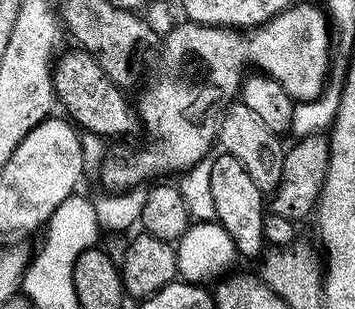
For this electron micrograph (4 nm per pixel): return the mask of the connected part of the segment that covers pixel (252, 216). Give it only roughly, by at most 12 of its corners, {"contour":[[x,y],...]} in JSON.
{"contour":[[239,158],[211,166],[216,223],[262,255],[266,197]]}

